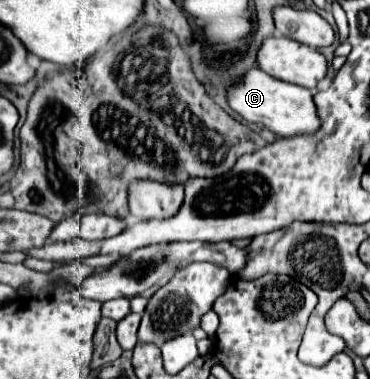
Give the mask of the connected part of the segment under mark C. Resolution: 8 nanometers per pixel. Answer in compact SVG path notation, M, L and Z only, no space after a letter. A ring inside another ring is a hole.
M249 69L239 83L231 83L225 91L229 107L245 121L263 123L279 137L293 137L299 133L313 133L319 129L319 117L313 103L313 95L305 87L297 87L275 77L263 75L261 69Z

